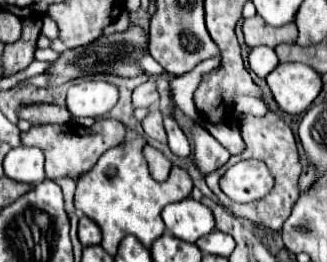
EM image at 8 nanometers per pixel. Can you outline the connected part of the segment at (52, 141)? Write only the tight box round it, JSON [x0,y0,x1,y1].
[21,119,127,181]

